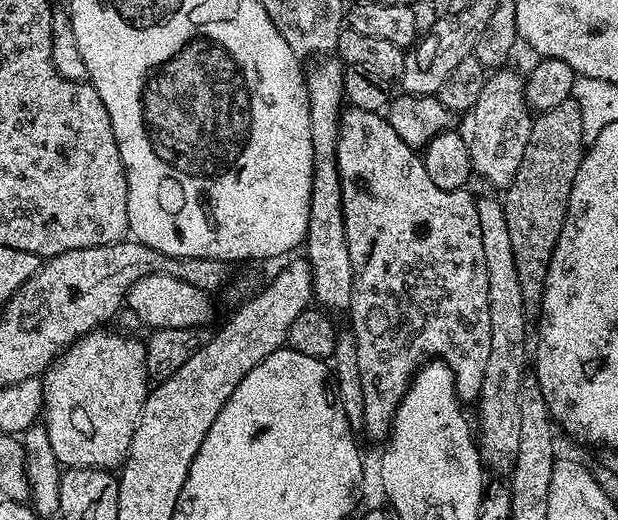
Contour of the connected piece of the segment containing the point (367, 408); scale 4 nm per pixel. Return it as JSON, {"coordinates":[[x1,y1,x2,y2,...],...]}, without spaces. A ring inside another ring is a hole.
{"coordinates":[[347,107,342,113,342,125,338,135,336,150,338,169,342,179,342,205,344,206,344,230,348,238,348,254,352,258,352,298,348,309,349,323,355,334,357,361,360,364,361,389,364,390,365,434,378,442,385,441,390,435,390,425,394,423,394,415,398,404,404,398,416,369,424,358,437,358,445,362,454,375,454,385,458,398,463,402,477,401,480,386,484,382,484,366,488,362,488,353,492,351,492,326,488,318,488,266,484,266,484,246,480,242,480,218,476,214,477,199,467,193,465,187,456,190,440,190,428,178,423,157,396,130,392,130,389,119,385,115,359,108]]}

